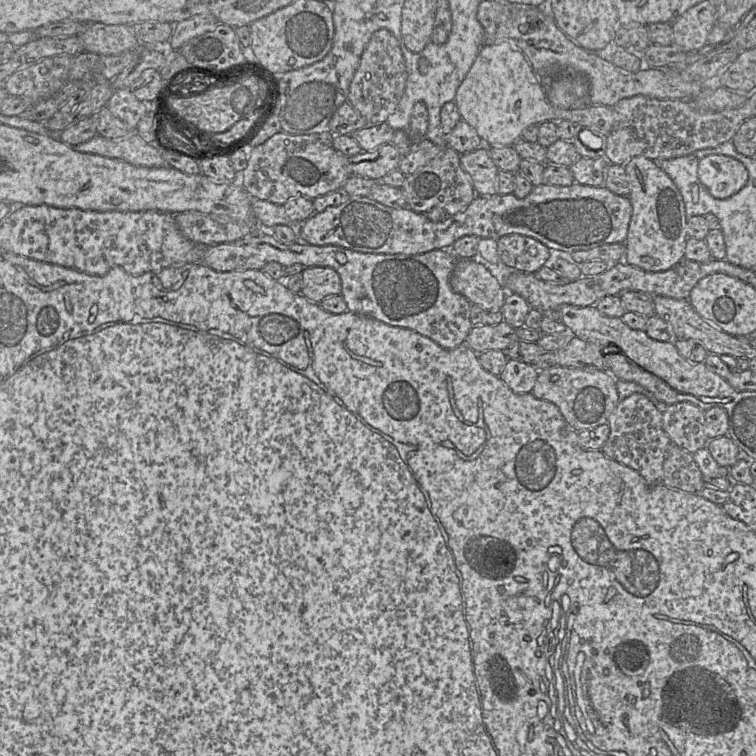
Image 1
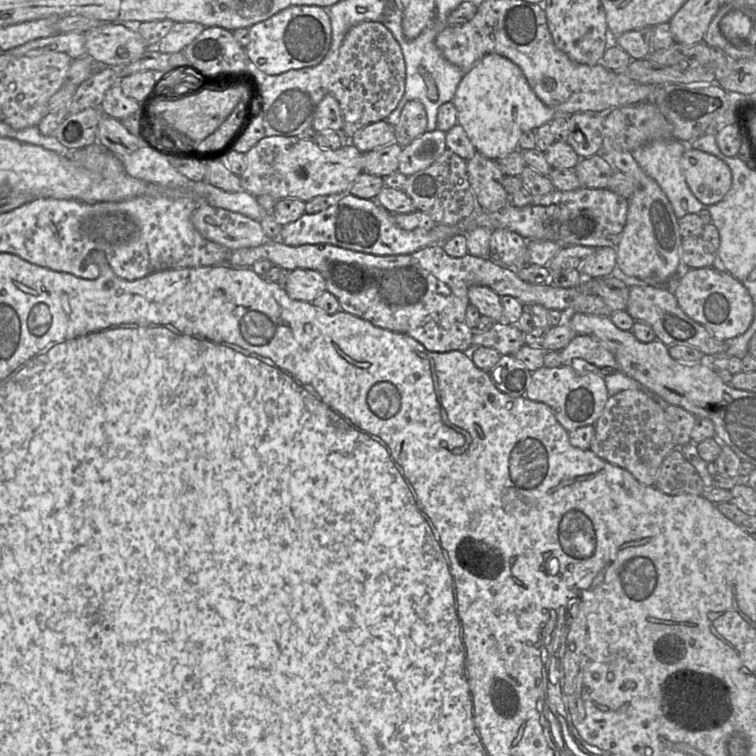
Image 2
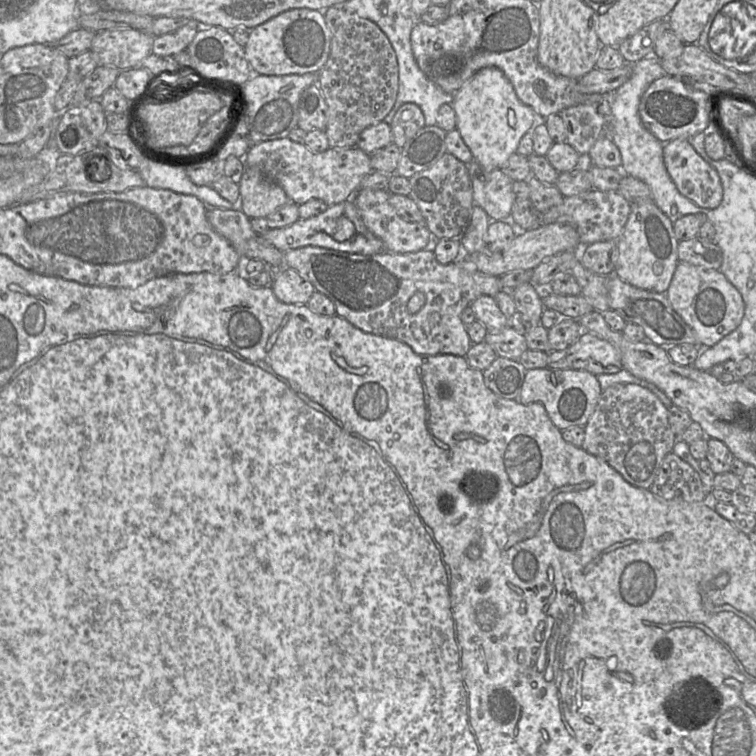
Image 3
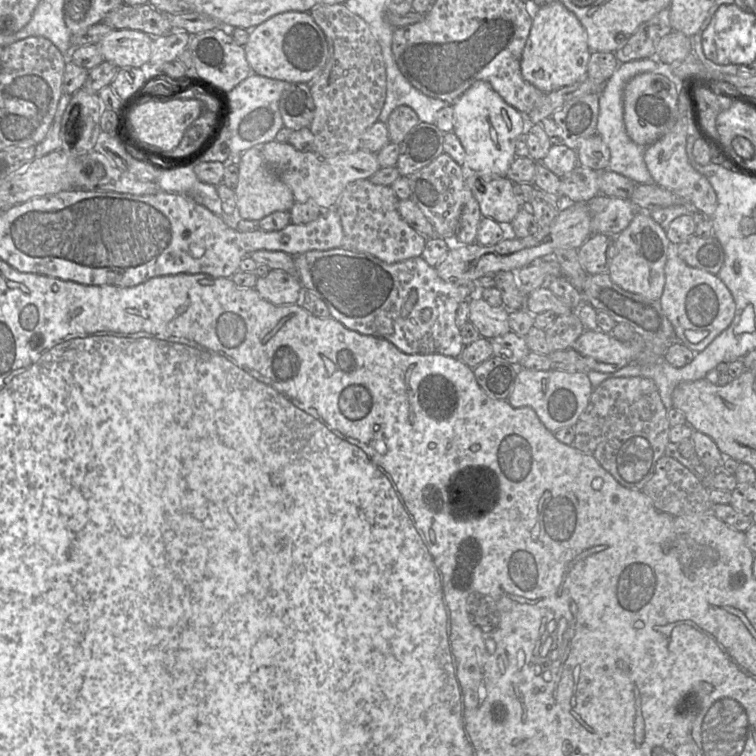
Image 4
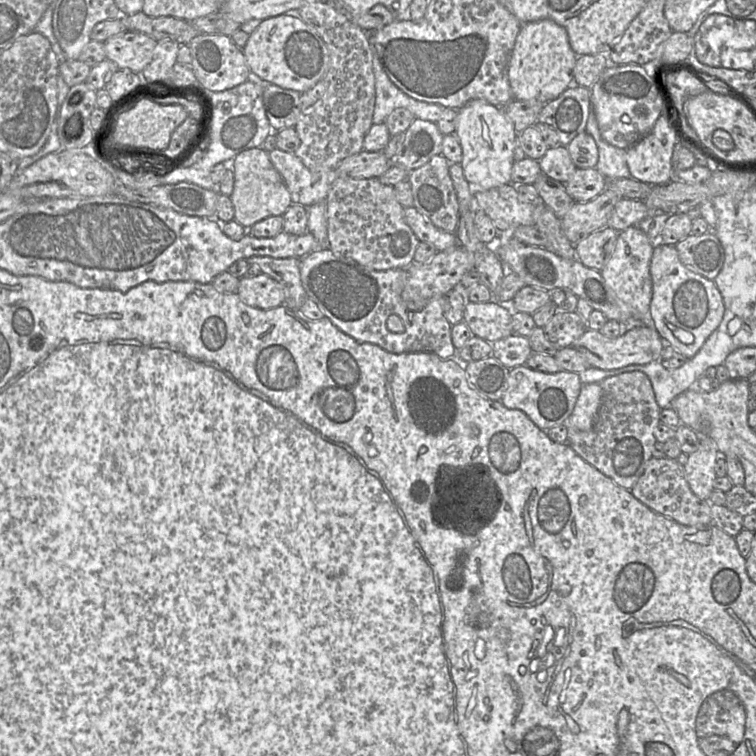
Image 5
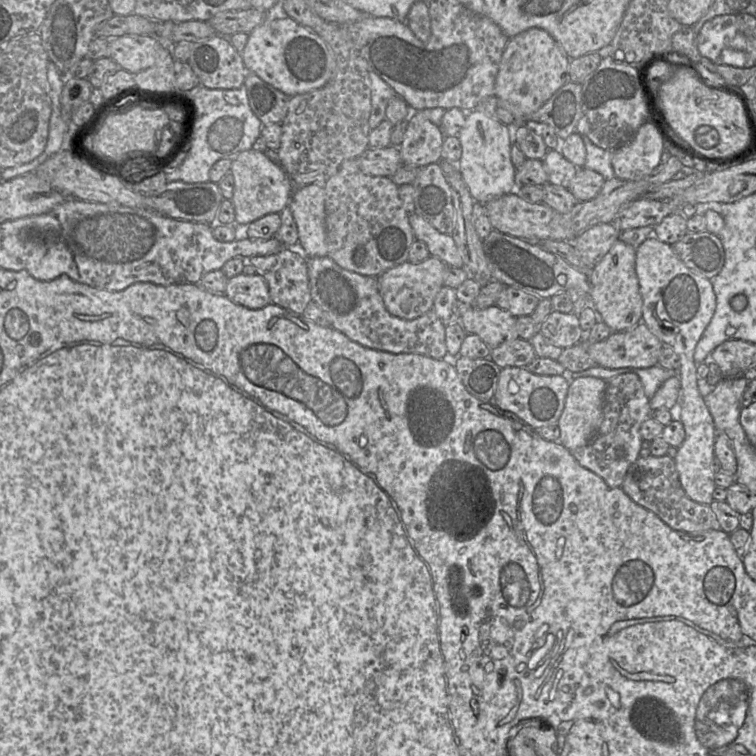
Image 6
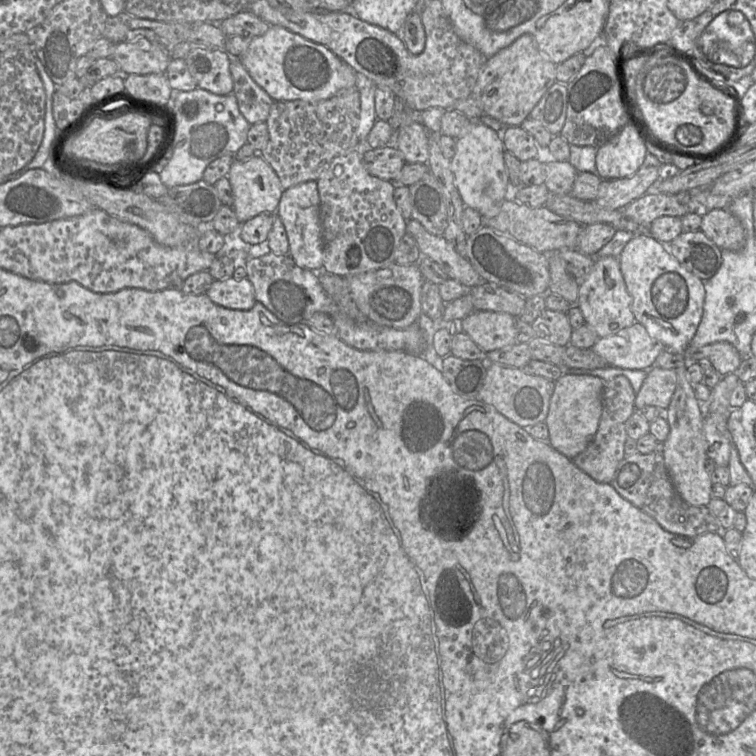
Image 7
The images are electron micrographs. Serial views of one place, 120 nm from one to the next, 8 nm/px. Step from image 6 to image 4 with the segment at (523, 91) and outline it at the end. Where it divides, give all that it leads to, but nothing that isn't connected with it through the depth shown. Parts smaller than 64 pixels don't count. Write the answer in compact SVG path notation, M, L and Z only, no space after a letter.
M558 1L535 9L520 61L527 82L544 93L573 85L586 77L590 56L587 33L573 12Z

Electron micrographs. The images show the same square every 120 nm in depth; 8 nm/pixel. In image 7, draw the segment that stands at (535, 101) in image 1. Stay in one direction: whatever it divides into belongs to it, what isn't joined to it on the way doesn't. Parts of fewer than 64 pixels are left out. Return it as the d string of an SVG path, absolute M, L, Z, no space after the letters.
M479 120L471 121L471 125L460 137L456 139L456 153L451 162L455 185L466 207L477 210L481 215L491 209L495 204L510 197L510 182L504 163L505 148L501 133L486 126Z

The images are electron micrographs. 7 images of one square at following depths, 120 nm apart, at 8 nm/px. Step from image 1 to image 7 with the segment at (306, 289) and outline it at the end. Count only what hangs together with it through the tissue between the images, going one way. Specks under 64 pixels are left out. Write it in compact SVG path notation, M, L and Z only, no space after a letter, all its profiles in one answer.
M247 279L214 280L205 293L216 305L235 310L249 310L257 303L252 283Z

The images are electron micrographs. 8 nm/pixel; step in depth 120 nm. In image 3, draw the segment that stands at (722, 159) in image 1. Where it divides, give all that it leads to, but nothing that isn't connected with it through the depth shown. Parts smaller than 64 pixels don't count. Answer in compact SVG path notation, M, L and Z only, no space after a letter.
M674 139L664 143L663 160L669 176L683 196L702 208L715 209L720 205L723 187L719 174L696 152L688 139Z

